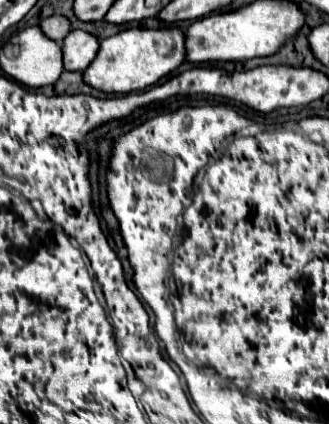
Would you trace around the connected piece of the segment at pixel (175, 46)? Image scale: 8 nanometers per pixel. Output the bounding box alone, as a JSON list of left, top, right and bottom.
[84,26,184,92]

